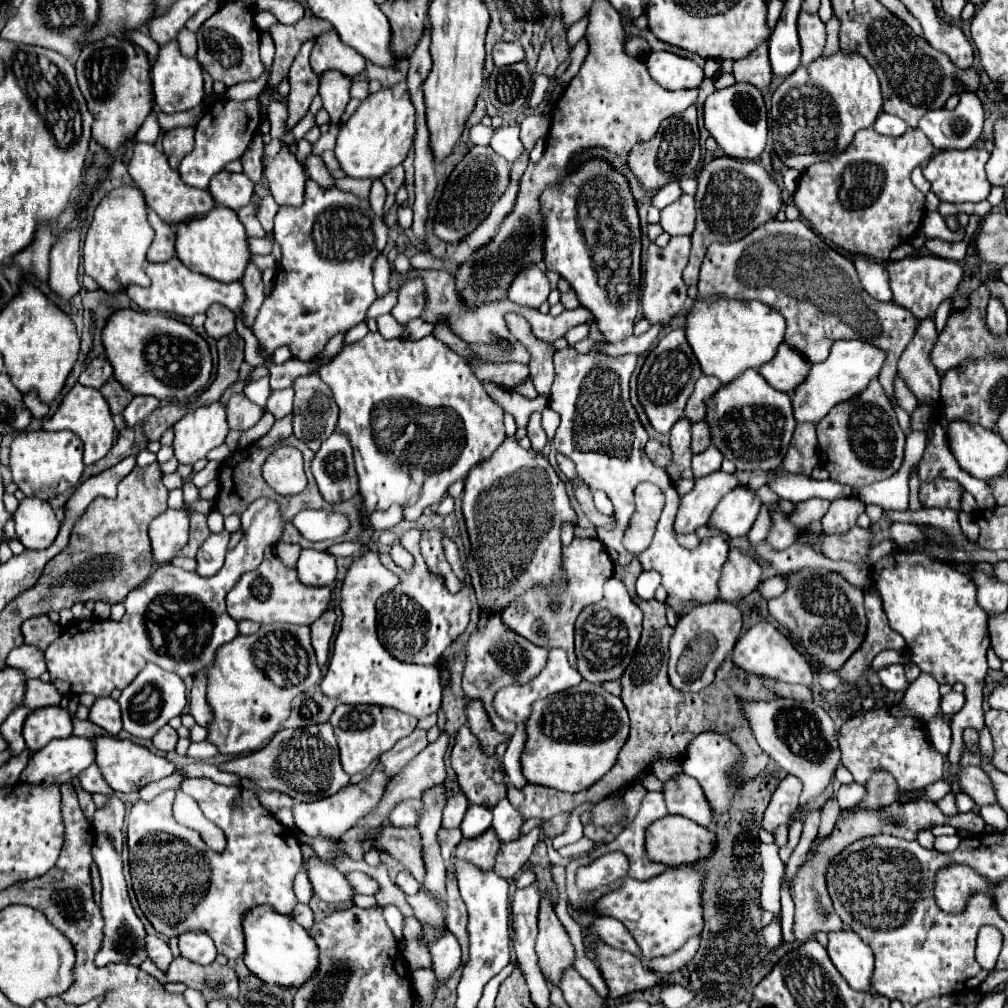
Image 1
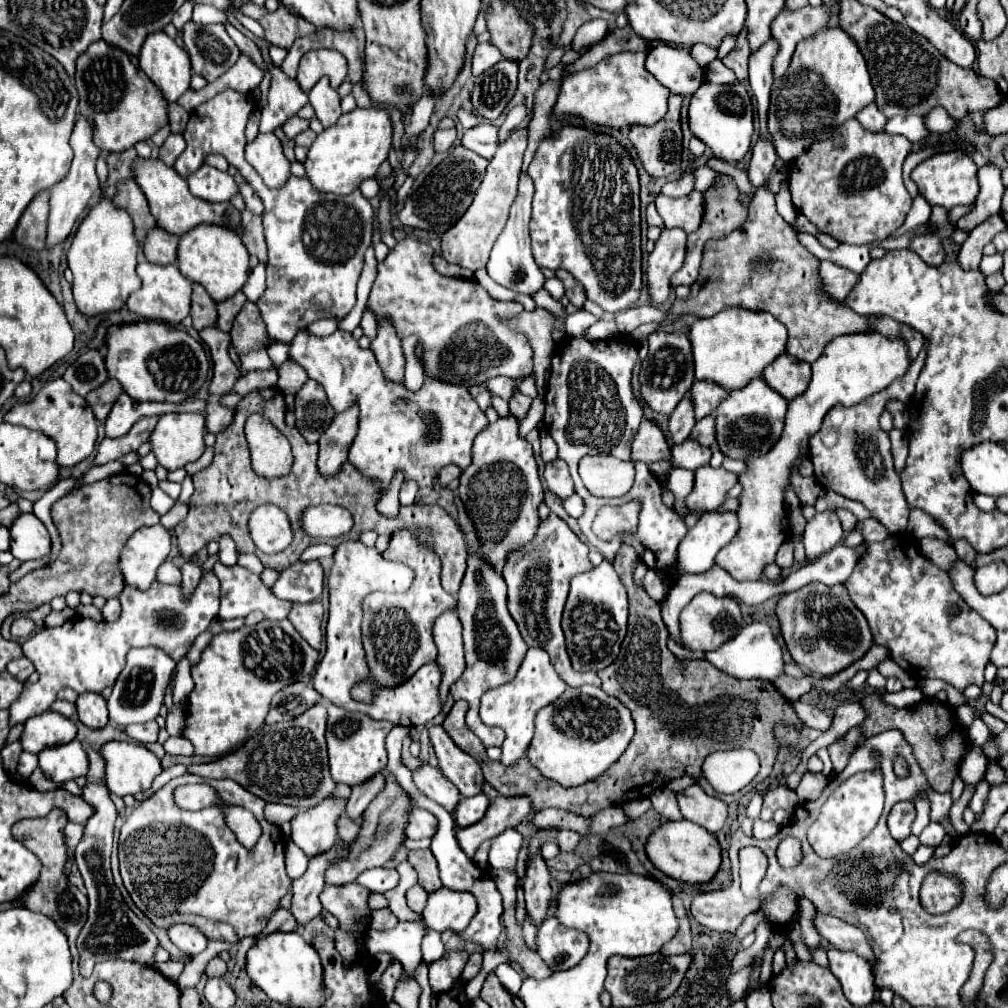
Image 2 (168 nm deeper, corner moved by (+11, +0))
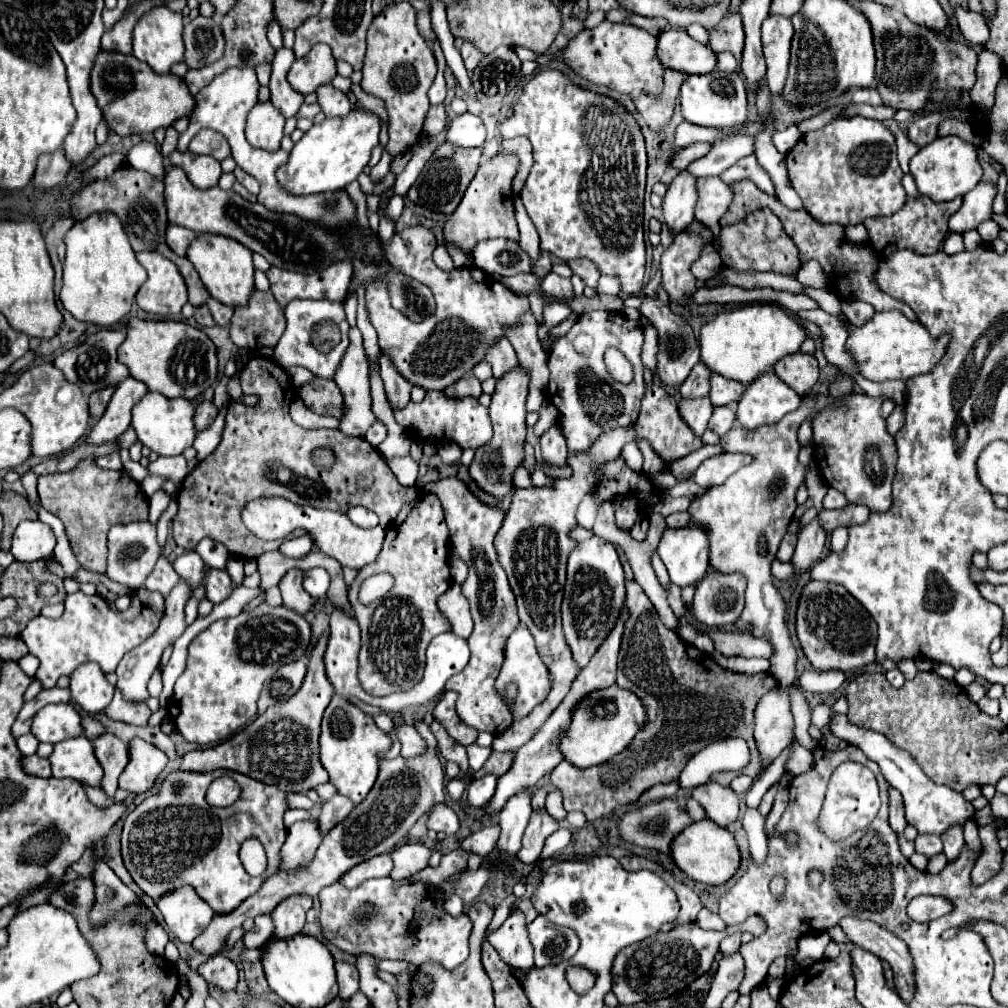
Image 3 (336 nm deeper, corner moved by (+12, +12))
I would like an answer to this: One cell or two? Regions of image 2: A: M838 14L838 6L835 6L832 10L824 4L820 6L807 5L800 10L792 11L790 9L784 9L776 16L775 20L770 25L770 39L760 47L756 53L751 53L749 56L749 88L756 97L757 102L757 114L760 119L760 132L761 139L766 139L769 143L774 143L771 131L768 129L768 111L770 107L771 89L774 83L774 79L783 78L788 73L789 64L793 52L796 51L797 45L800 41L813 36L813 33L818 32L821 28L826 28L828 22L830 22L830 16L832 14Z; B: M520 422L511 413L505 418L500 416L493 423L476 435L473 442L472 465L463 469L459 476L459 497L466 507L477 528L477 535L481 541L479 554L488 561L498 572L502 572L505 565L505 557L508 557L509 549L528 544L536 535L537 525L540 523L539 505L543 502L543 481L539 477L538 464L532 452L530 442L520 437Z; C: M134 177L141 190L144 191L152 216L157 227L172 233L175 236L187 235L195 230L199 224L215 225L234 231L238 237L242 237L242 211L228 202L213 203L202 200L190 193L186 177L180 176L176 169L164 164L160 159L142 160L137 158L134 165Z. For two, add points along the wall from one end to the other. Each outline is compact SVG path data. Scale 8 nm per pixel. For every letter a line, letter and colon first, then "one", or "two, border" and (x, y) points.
A: two, border (770, 37), (776, 43), (776, 52), (771, 61), (771, 74), (774, 78)
B: one
C: one

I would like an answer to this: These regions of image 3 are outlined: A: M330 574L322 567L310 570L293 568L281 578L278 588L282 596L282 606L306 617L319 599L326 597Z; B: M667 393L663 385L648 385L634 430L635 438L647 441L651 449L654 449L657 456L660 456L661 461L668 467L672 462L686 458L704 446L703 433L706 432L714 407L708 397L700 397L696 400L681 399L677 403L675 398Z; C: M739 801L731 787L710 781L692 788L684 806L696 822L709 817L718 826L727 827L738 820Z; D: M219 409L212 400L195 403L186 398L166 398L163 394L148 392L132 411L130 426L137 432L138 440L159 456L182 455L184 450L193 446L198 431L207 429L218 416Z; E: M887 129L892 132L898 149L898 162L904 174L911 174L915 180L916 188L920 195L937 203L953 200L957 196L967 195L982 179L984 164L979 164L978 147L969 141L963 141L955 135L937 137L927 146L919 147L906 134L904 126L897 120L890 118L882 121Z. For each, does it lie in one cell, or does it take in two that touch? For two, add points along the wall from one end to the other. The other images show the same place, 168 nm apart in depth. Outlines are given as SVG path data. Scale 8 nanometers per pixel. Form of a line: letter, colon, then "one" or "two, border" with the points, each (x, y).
A: two, border (304, 572), (301, 581), (302, 587), (318, 599)
B: two, border (678, 403), (677, 410), (682, 421), (696, 435), (701, 437)
C: two, border (688, 796), (691, 796), (704, 809), (707, 816)
D: two, border (195, 403), (193, 421), (198, 430)
E: two, border (920, 147), (910, 158), (910, 173)

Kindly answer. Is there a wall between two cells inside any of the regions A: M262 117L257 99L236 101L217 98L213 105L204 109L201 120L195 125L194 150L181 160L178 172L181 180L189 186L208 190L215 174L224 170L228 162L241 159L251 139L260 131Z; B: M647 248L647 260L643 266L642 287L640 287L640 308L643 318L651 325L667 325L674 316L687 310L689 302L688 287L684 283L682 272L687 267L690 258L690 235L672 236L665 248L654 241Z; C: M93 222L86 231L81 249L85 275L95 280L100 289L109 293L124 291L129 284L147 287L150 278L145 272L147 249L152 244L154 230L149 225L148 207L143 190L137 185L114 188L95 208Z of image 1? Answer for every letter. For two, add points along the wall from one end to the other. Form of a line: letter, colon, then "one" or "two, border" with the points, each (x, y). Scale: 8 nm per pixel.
A: one
B: one
C: one

